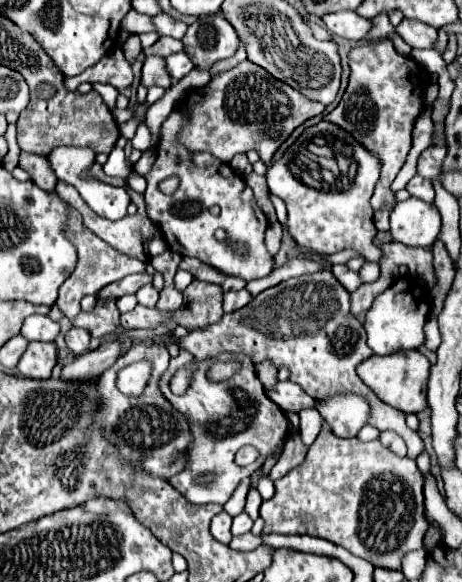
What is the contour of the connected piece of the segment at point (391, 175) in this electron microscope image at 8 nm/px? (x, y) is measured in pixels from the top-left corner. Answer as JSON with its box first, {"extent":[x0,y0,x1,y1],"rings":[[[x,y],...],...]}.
{"extent":[325,39,431,209],"rings":[[[389,39],[353,47],[349,51],[349,69],[351,75],[343,99],[331,113],[325,115],[325,121],[351,133],[357,143],[379,157],[381,177],[371,197],[373,209],[387,203],[395,205],[395,197],[389,187],[407,161],[413,141],[413,127],[425,109],[425,91],[431,85],[431,77],[413,59],[397,53]]]}

